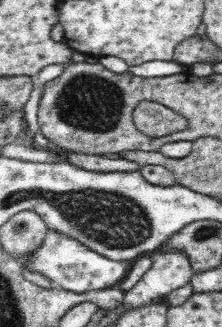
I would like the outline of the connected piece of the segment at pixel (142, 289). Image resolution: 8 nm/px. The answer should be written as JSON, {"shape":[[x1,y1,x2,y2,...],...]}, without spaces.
{"shape":[[169,249,153,254,153,266,143,278,124,295,124,308,149,304,167,297,175,288,187,284,193,276,191,261,184,250]]}

